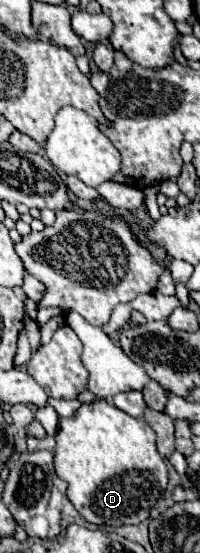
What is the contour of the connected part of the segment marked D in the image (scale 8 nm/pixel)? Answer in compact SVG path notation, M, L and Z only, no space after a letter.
M97 400L91 404L81 404L73 418L59 420L61 430L55 436L55 472L59 478L67 480L67 498L73 502L75 510L89 524L107 524L107 526L123 526L123 524L141 524L149 518L151 508L163 496L167 488L167 466L155 446L155 432L145 424L145 420L137 420L123 410L117 410L113 404L105 400Z

